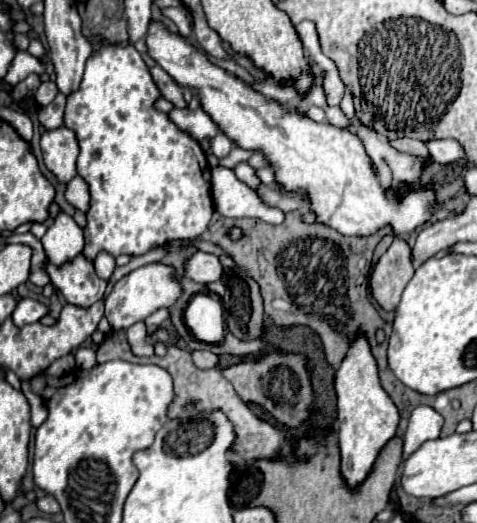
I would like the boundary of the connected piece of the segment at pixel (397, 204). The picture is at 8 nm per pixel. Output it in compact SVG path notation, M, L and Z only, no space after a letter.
M151 22L147 32L149 56L167 70L181 86L195 88L201 96L201 106L219 128L237 146L247 150L261 150L275 166L277 182L285 190L309 194L311 210L325 226L339 230L345 236L371 236L383 228L391 228L395 236L407 236L421 230L425 222L435 220L435 212L443 206L431 188L413 188L399 182L383 188L377 168L373 166L363 142L329 122L313 122L305 116L285 110L273 100L265 100L259 92L251 90L241 78L213 66L205 54L185 42L183 36L169 32L157 22Z

